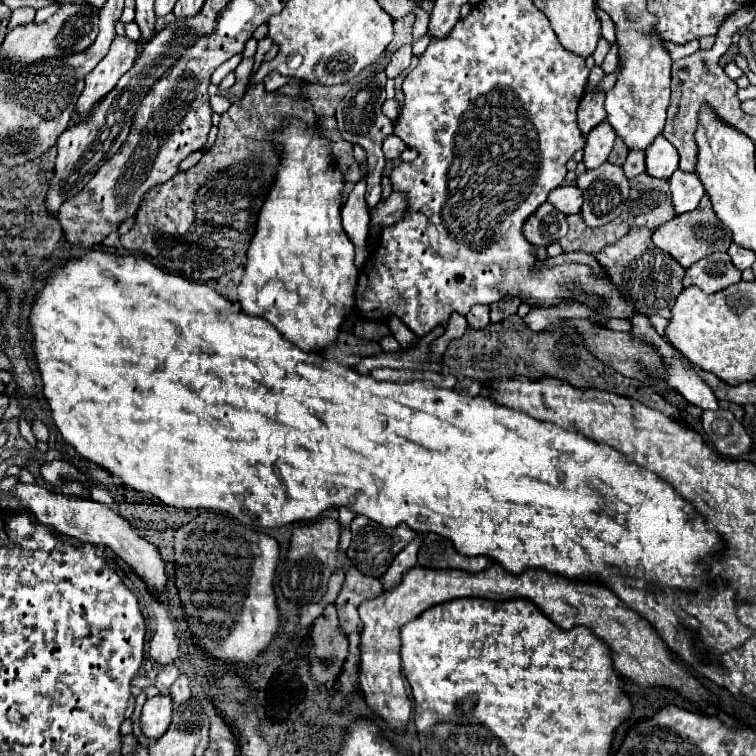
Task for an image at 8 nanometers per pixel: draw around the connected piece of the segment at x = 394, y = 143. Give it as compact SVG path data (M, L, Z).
M388 135L388 137L384 139L382 151L384 151L384 157L386 157L386 159L396 159L396 157L400 157L404 149L406 149L406 143L400 141L400 137Z

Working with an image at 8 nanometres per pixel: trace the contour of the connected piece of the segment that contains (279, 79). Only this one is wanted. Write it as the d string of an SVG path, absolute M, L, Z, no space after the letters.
M270 71L270 73L264 77L264 87L266 87L266 91L276 91L278 87L286 85L288 81L290 81L288 77L284 77L284 75L276 73L276 71Z

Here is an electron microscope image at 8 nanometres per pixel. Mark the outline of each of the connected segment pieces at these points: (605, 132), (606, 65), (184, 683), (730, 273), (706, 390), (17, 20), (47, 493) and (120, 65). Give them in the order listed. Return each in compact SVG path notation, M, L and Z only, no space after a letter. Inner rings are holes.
M602 121L600 125L596 125L596 129L592 129L588 133L588 141L584 147L586 169L600 167L608 159L612 147L614 147L614 141L616 141L616 133L614 133L612 125L608 125L608 121Z
M612 43L608 55L606 55L604 63L602 63L602 69L604 69L604 73L612 73L612 69L616 69L616 65L618 65L618 45Z
M180 675L178 681L172 685L172 693L170 693L170 697L172 697L174 705L182 705L182 703L186 703L186 701L192 697L192 693L190 693L190 685L188 685L188 677L186 677L186 675Z
M718 251L686 269L684 287L696 285L706 293L716 293L732 283L738 283L740 279L742 279L742 273L732 265L732 259L728 259L728 253Z
M670 359L662 363L666 367L666 381L670 385L670 389L676 389L678 393L682 393L686 397L688 403L700 407L700 409L710 409L714 411L718 407L718 401L712 393L712 389L690 369L686 367L682 361Z
M26 7L26 9L16 9L14 13L12 13L12 19L10 19L10 25L8 25L8 29L14 29L14 27L18 27L18 25L28 25L28 21L34 21L34 15L36 15L36 11L34 9L30 9L30 7Z
M16 483L14 497L22 503L22 509L32 511L40 523L52 525L60 533L76 537L80 541L112 549L120 559L124 559L144 579L144 583L148 585L150 591L160 591L160 593L164 591L166 573L164 573L164 561L162 561L158 549L152 543L148 543L146 539L142 539L134 531L134 527L128 523L128 519L124 519L122 515L118 515L104 503L98 503L94 499L82 499L78 495L62 495L62 493L42 487L38 483L30 483L30 485Z
M116 35L112 41L112 47L108 55L84 77L84 91L78 99L78 113L80 119L88 115L92 105L96 105L106 93L112 91L112 87L118 83L118 79L132 67L134 59L138 55L138 45L128 39L126 35Z

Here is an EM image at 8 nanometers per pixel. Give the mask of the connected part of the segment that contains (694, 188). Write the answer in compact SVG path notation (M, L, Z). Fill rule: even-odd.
M676 169L670 177L670 193L672 193L672 205L678 213L694 211L704 197L704 187L696 173L684 173L682 169Z

